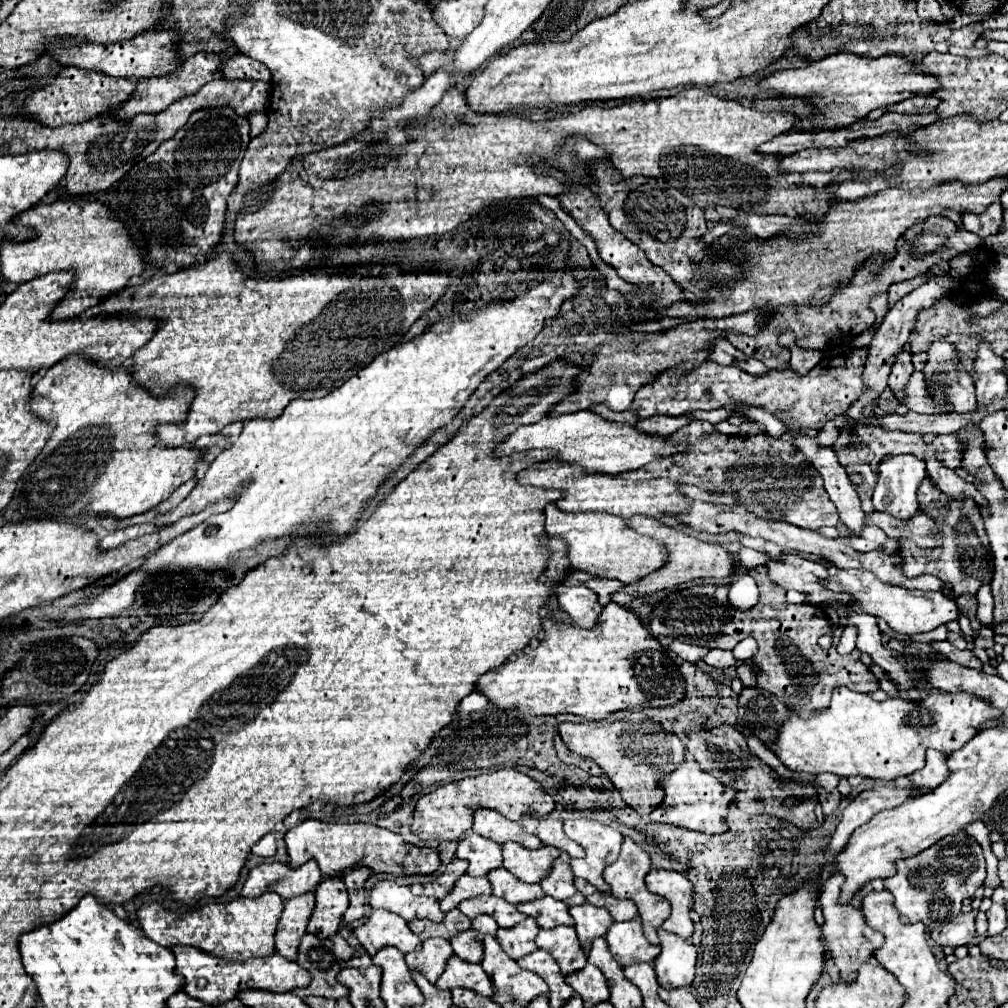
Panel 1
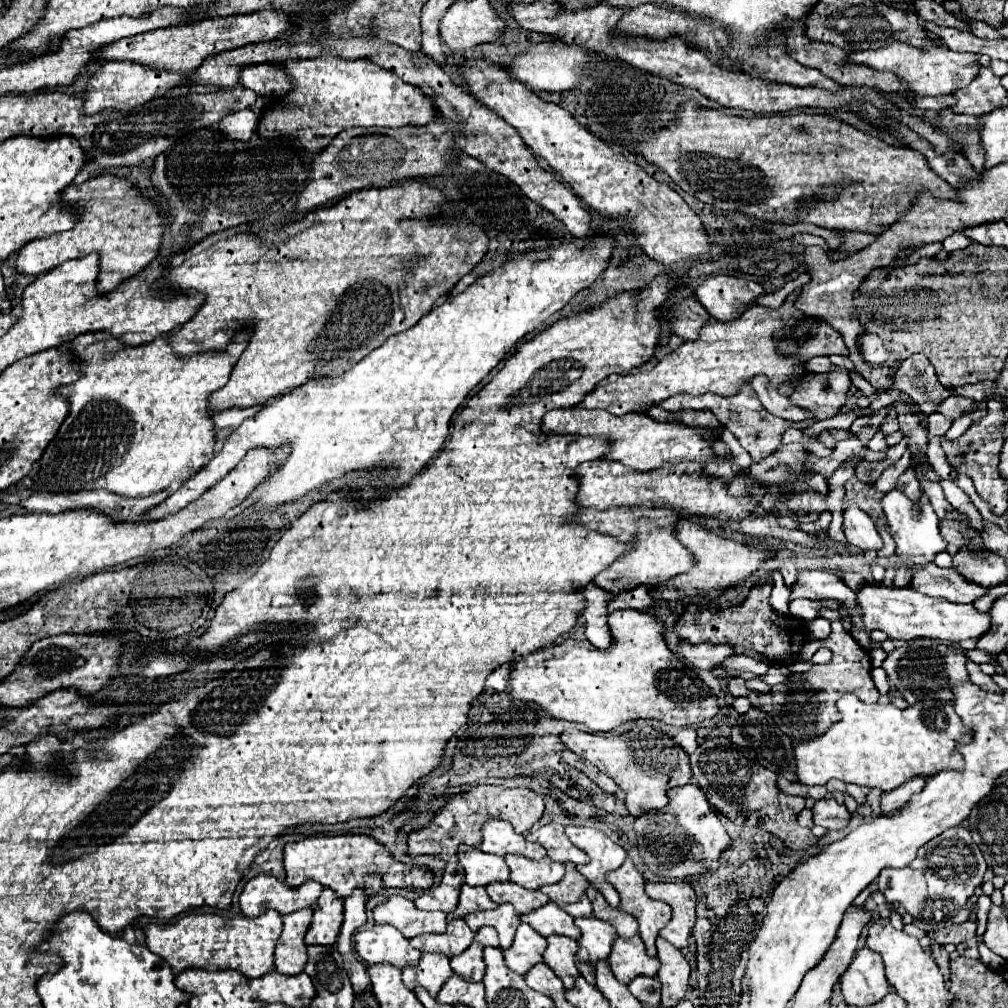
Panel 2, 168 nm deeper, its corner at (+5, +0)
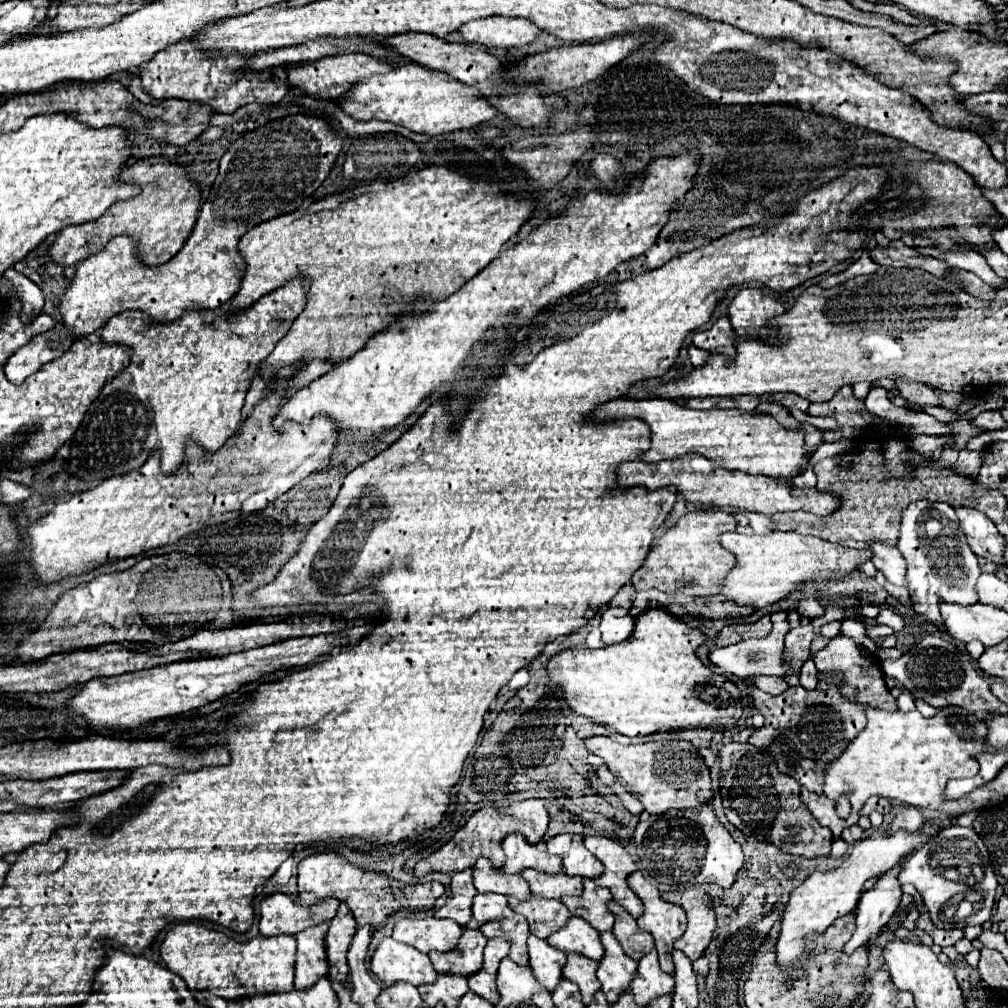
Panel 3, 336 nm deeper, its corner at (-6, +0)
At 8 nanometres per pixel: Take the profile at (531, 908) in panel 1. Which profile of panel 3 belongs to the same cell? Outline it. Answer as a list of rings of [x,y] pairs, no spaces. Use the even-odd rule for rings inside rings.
[[[570,917],[566,921],[566,925],[562,929],[558,929],[554,935],[550,935],[550,939],[546,939],[552,947],[564,951],[564,953],[580,953],[586,955],[594,961],[600,961],[604,955],[598,931],[586,923],[584,919],[578,917]]]

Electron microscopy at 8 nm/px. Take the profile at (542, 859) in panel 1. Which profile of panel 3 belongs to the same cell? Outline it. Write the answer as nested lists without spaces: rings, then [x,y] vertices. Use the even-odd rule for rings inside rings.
[[[526,869],[520,873],[534,895],[546,897],[546,899],[560,899],[562,895],[580,895],[582,893],[582,879],[580,877],[570,877],[566,873],[560,875],[546,875],[534,869]]]

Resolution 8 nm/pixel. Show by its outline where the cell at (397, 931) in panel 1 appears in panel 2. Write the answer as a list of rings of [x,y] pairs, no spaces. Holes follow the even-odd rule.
[[[375,925],[369,931],[359,931],[355,935],[357,955],[365,965],[389,963],[393,967],[415,967],[421,959],[421,951],[415,951],[409,939],[403,939],[395,927]]]

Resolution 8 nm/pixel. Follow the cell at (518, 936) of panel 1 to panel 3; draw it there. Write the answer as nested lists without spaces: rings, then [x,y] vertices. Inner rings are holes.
[[[536,935],[528,937],[528,955],[530,955],[530,967],[534,971],[534,977],[552,991],[562,977],[562,965],[566,963],[566,955],[558,951],[556,947],[550,947],[544,939],[538,939]]]

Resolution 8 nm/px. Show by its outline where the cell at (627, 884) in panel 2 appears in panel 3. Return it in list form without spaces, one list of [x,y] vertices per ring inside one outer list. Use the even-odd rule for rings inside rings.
[[[640,871],[628,875],[628,885],[644,903],[644,913],[638,917],[638,927],[654,937],[656,951],[660,957],[660,967],[662,971],[672,973],[674,941],[686,929],[686,913],[678,905],[662,901],[658,889],[650,885]]]

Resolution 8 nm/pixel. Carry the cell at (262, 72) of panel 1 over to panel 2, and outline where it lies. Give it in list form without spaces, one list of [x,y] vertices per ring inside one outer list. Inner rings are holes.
[[[263,63],[255,67],[245,67],[241,71],[241,85],[253,89],[263,97],[281,97],[291,91],[291,81],[283,71],[283,63]]]

